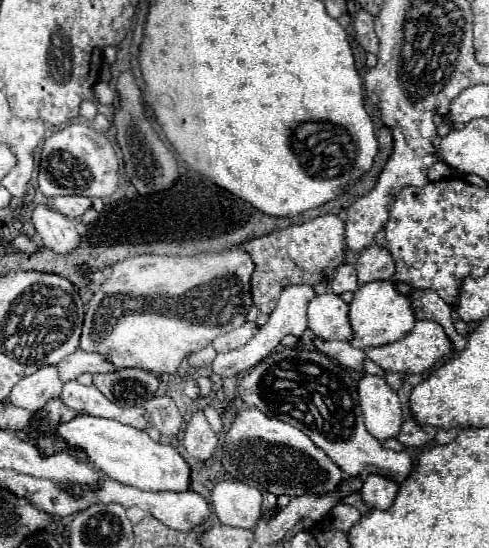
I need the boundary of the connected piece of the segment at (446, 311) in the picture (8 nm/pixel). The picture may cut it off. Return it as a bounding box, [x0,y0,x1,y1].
[397,283,467,353]

